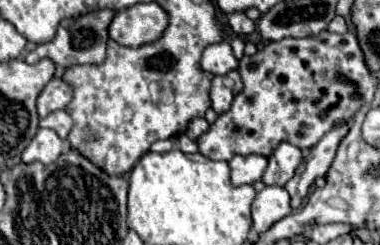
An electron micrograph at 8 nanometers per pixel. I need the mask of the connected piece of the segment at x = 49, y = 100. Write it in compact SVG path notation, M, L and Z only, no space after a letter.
M51 79L43 93L39 95L37 99L37 111L39 111L39 117L47 117L49 113L53 111L59 111L59 109L65 109L67 103L73 99L73 89L69 83L65 83L63 79Z

